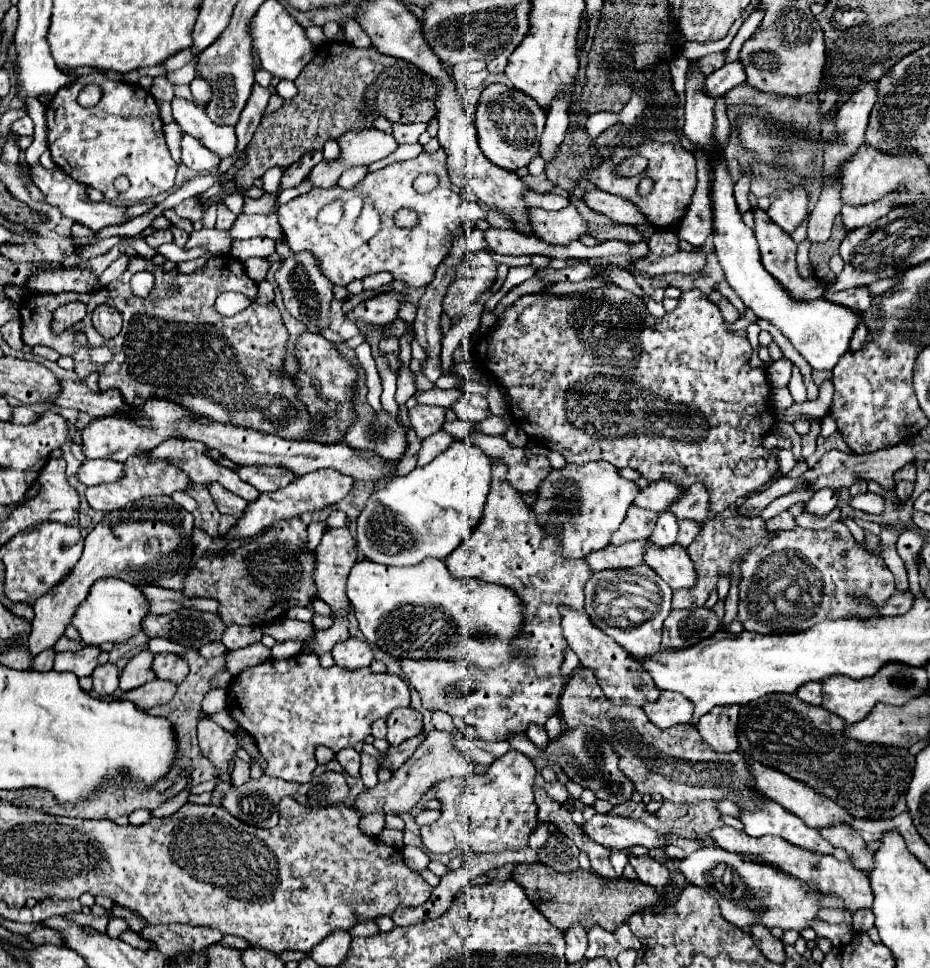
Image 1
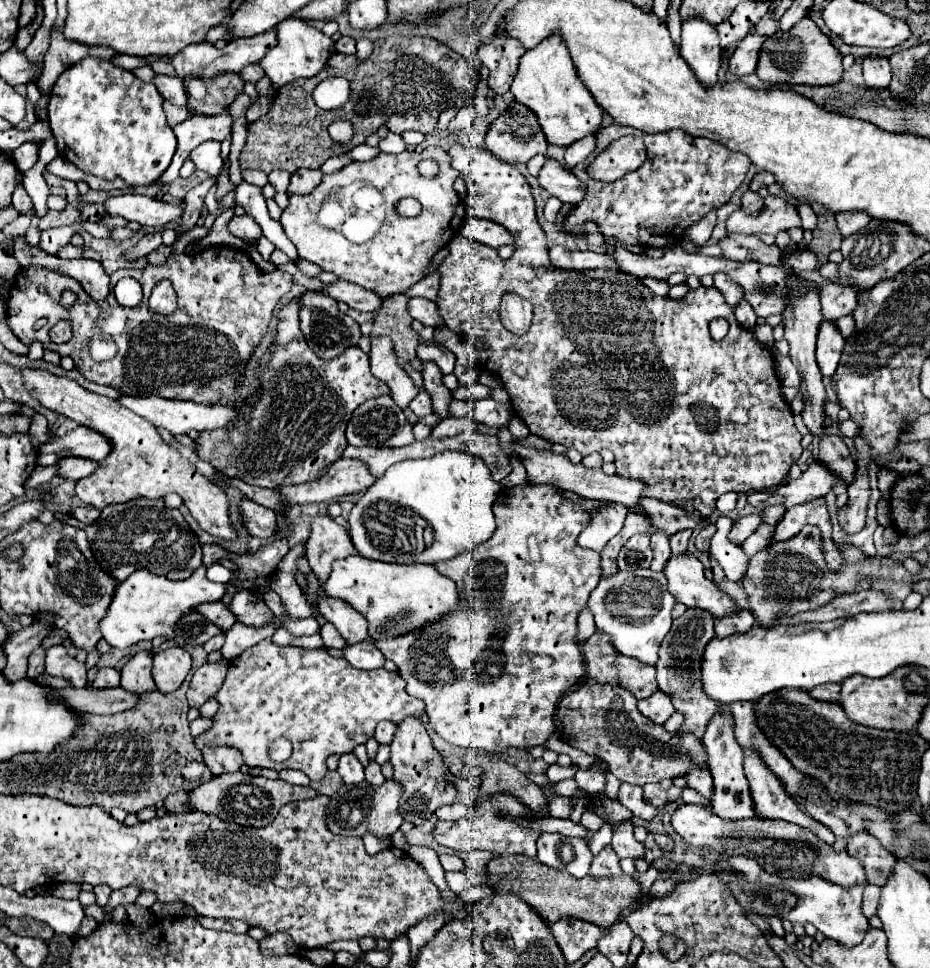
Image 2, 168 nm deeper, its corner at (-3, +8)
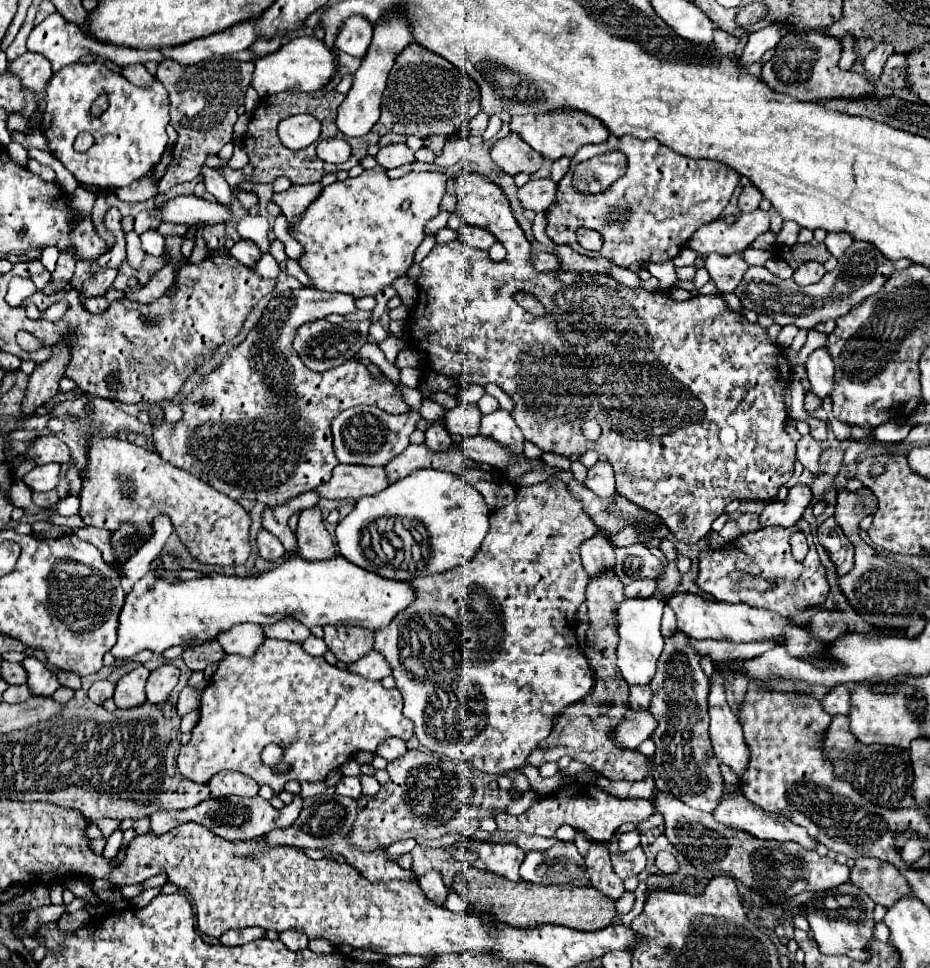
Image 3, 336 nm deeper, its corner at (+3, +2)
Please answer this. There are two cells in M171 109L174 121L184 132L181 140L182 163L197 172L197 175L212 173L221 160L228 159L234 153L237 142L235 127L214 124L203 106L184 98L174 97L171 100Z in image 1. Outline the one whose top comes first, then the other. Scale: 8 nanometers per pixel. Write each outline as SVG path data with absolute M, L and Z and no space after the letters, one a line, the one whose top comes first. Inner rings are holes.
M174 97L171 109L174 121L182 132L197 138L221 160L228 159L234 153L237 142L235 127L214 124L203 106L184 98Z
M183 134L181 145L182 163L197 172L197 175L212 173L220 165L221 159L190 134Z

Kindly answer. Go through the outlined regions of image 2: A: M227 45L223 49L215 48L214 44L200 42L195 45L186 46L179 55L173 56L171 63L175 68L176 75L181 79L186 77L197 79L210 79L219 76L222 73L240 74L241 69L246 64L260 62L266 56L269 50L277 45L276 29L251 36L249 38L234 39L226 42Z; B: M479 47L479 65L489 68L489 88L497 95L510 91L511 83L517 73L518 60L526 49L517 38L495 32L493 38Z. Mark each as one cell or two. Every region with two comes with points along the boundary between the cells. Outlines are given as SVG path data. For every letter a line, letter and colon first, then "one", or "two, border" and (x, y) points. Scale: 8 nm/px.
A: one
B: one

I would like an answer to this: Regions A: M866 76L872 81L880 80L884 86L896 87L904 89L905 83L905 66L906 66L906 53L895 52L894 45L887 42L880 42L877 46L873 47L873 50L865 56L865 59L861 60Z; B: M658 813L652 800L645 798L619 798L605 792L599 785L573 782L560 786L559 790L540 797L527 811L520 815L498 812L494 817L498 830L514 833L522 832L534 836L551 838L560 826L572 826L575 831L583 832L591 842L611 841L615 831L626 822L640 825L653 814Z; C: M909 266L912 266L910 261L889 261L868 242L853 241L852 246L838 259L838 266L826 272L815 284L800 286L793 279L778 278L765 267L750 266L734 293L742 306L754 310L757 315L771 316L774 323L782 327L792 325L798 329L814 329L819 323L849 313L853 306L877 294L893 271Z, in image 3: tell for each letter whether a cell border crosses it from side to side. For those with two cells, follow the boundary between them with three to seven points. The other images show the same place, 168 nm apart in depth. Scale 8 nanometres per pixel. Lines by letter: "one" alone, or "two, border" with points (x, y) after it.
A: two, border (895, 52), (884, 62), (879, 79)
B: one
C: one

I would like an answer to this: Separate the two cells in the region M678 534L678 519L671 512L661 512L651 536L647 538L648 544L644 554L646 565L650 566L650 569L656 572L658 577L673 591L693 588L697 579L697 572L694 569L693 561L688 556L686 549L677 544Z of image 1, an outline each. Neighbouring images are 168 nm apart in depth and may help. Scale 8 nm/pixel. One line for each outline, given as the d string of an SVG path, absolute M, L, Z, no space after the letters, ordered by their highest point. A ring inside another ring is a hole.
M661 512L647 541L653 542L657 548L666 548L677 543L679 521L671 512Z
M648 541L644 561L673 591L695 586L697 572L694 563L686 549L677 543L657 548L657 545Z

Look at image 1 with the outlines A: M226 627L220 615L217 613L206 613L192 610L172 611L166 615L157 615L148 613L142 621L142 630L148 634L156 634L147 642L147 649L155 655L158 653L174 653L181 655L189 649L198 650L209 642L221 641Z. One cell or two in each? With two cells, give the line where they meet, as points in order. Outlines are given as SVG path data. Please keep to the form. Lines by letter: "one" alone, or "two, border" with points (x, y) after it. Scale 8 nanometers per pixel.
A: two, border (157, 637), (174, 641), (189, 648)

